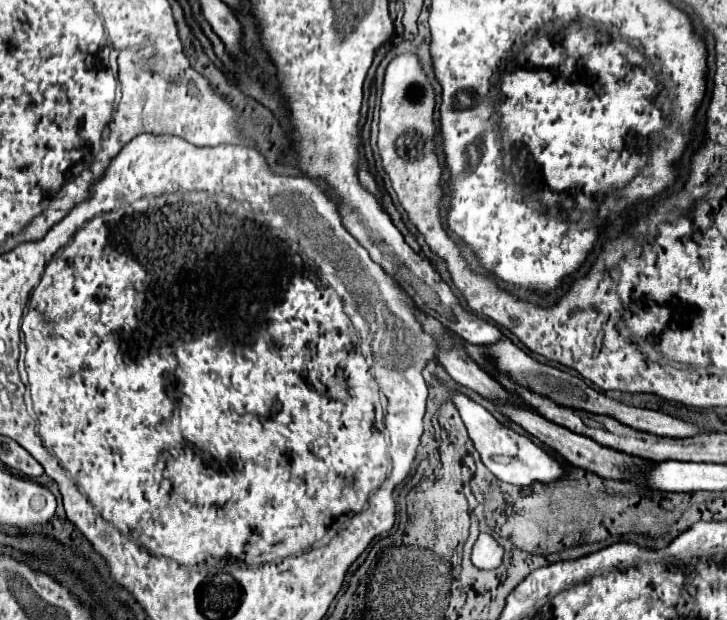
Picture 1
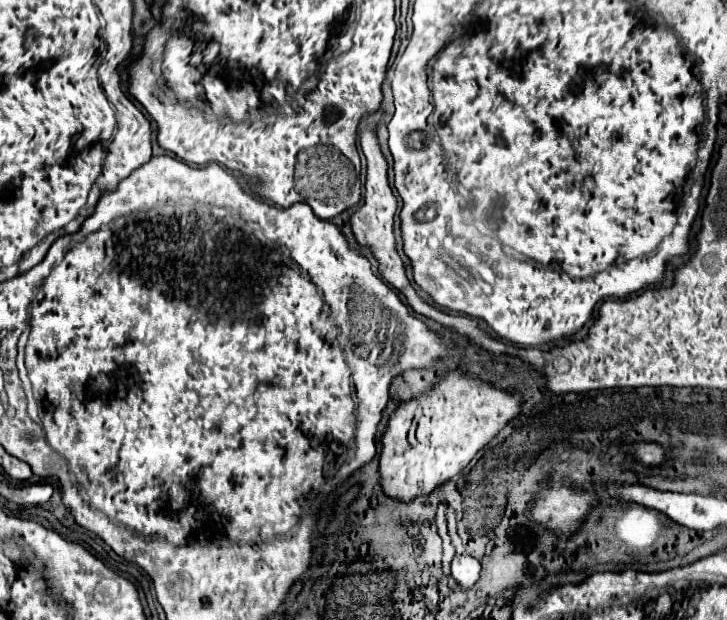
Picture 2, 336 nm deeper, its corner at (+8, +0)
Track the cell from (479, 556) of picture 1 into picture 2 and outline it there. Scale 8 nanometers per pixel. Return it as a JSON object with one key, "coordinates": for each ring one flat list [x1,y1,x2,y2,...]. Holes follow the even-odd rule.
{"coordinates":[[468,554,454,556,450,576,456,580,456,584,462,590,470,590,478,582,478,578,480,578,480,562,476,558,468,556]]}

